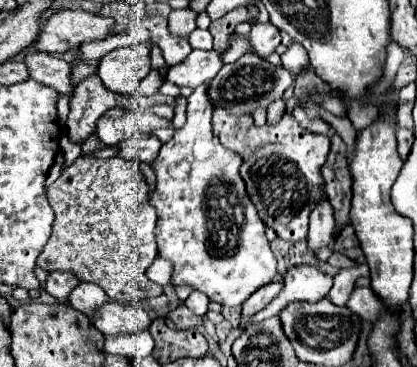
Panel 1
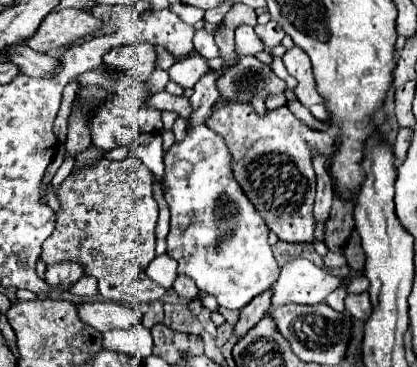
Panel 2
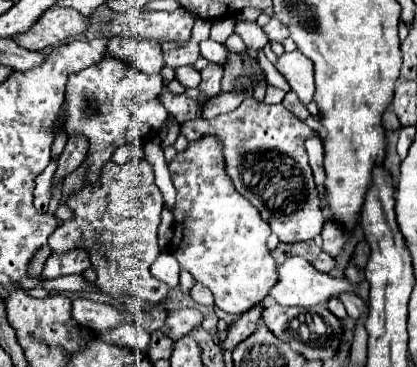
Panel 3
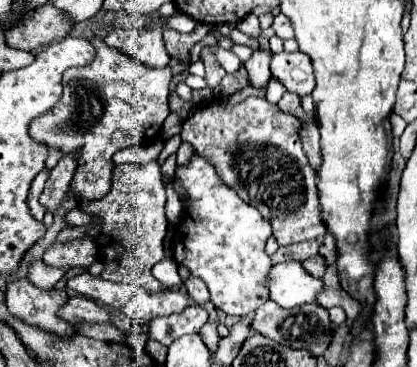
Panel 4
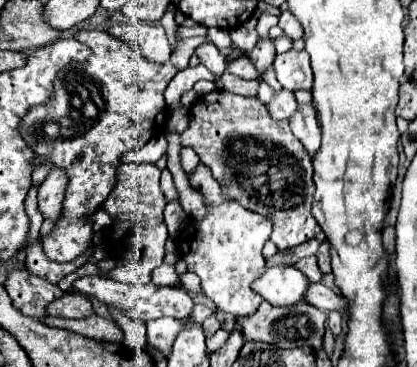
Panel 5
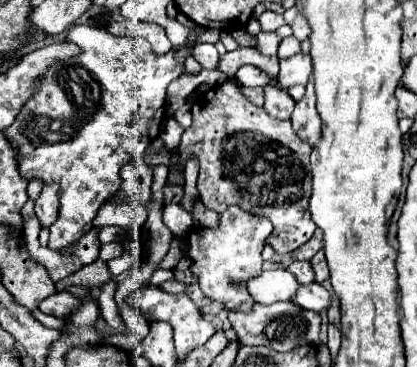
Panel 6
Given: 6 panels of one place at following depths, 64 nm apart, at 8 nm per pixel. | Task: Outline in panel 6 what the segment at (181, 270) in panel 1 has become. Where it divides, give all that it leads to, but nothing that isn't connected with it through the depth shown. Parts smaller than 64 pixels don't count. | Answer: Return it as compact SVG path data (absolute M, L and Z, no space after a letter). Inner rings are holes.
M196 44L194 50L192 50L192 56L200 62L202 68L208 68L208 70L216 68L218 58L220 58L214 44ZM230 206L222 214L222 224L218 228L192 228L188 234L190 242L190 270L198 276L202 292L226 304L226 310L248 312L254 300L248 296L246 280L262 272L262 248L264 240L272 232L272 222L242 210L240 206Z

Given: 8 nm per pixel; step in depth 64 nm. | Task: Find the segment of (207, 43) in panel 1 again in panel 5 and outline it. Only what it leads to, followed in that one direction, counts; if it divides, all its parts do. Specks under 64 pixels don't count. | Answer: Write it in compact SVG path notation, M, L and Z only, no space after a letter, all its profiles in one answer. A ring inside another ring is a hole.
M236 60L236 62L232 62L228 66L228 72L236 74L242 80L260 80L260 74L258 74L258 70L254 68L254 64L250 60Z

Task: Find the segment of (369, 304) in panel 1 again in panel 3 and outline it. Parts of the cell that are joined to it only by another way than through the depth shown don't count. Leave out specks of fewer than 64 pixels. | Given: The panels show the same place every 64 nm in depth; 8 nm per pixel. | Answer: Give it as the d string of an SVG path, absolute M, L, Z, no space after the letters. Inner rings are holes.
M338 292L338 294L334 294L334 298L338 298L344 304L346 312L352 320L356 320L358 316L362 316L368 310L366 302L360 296L356 296L354 292Z

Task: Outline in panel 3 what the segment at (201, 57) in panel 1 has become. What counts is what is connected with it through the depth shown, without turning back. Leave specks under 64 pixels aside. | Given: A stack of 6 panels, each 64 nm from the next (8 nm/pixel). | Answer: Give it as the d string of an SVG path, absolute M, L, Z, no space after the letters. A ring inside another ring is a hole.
M182 66L182 68L176 68L176 80L186 88L198 88L200 72L196 72L194 66Z

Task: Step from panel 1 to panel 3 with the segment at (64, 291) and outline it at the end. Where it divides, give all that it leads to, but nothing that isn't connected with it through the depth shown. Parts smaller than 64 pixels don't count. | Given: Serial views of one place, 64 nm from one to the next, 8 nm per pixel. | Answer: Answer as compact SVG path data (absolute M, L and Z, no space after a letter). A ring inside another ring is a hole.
M76 248L64 254L50 254L42 274L48 278L58 278L64 274L82 274L90 266L90 254L82 248Z

